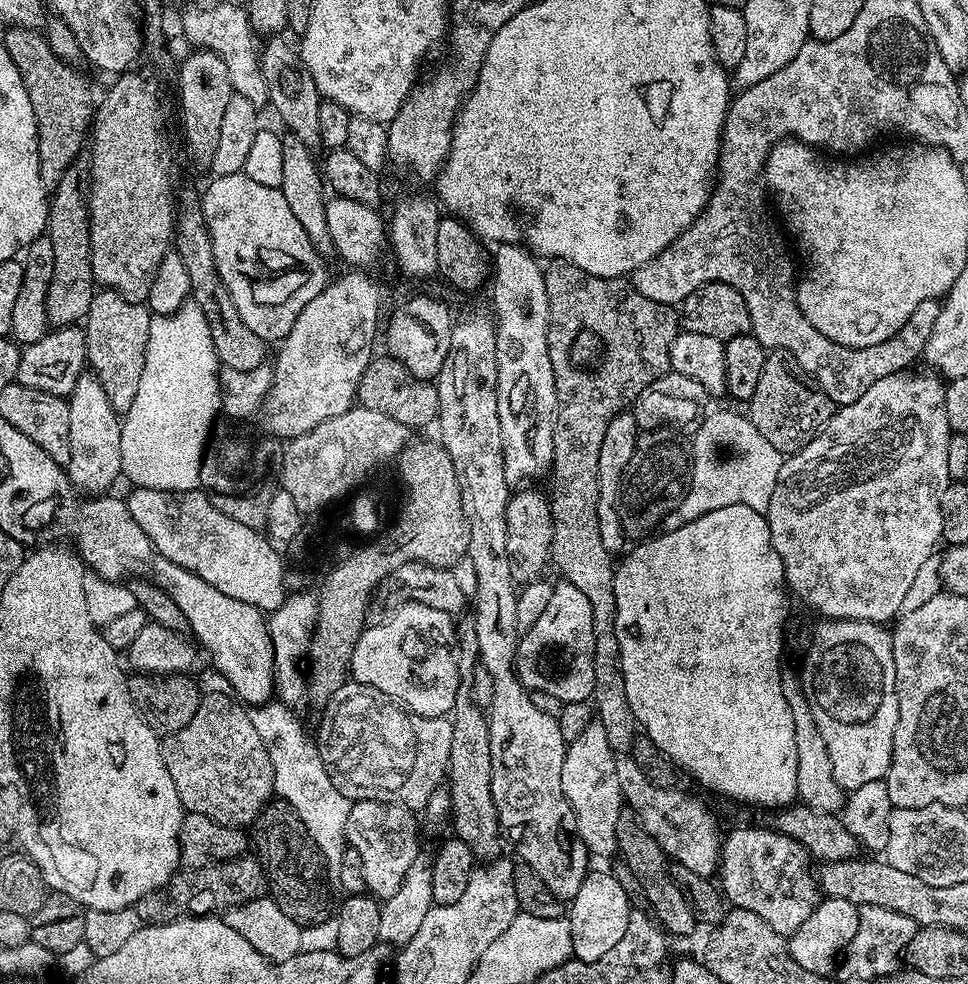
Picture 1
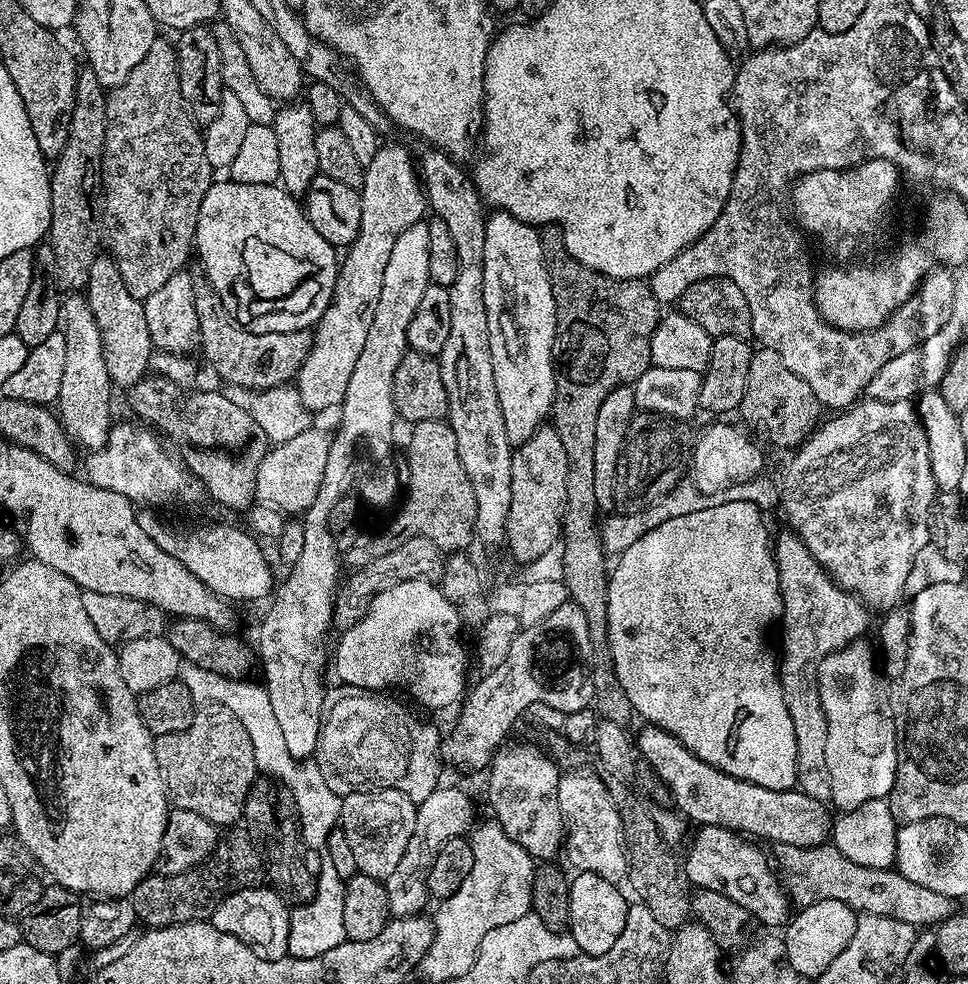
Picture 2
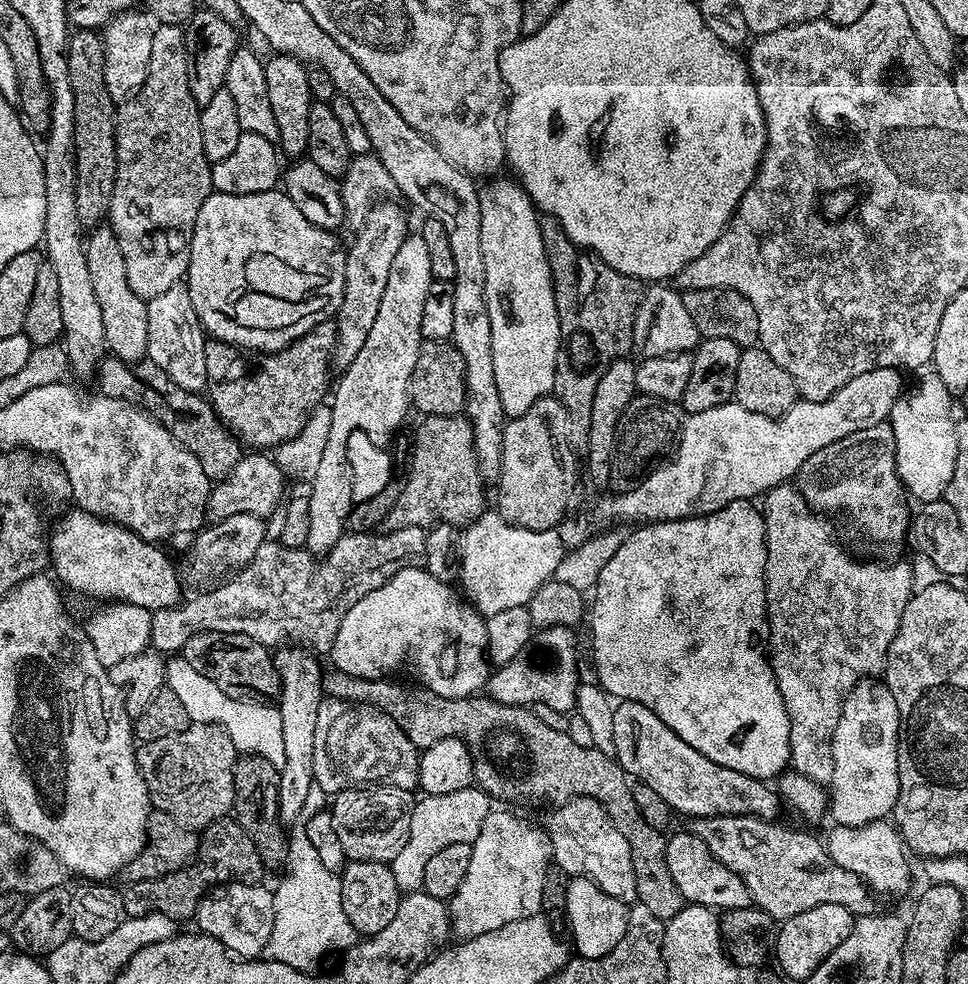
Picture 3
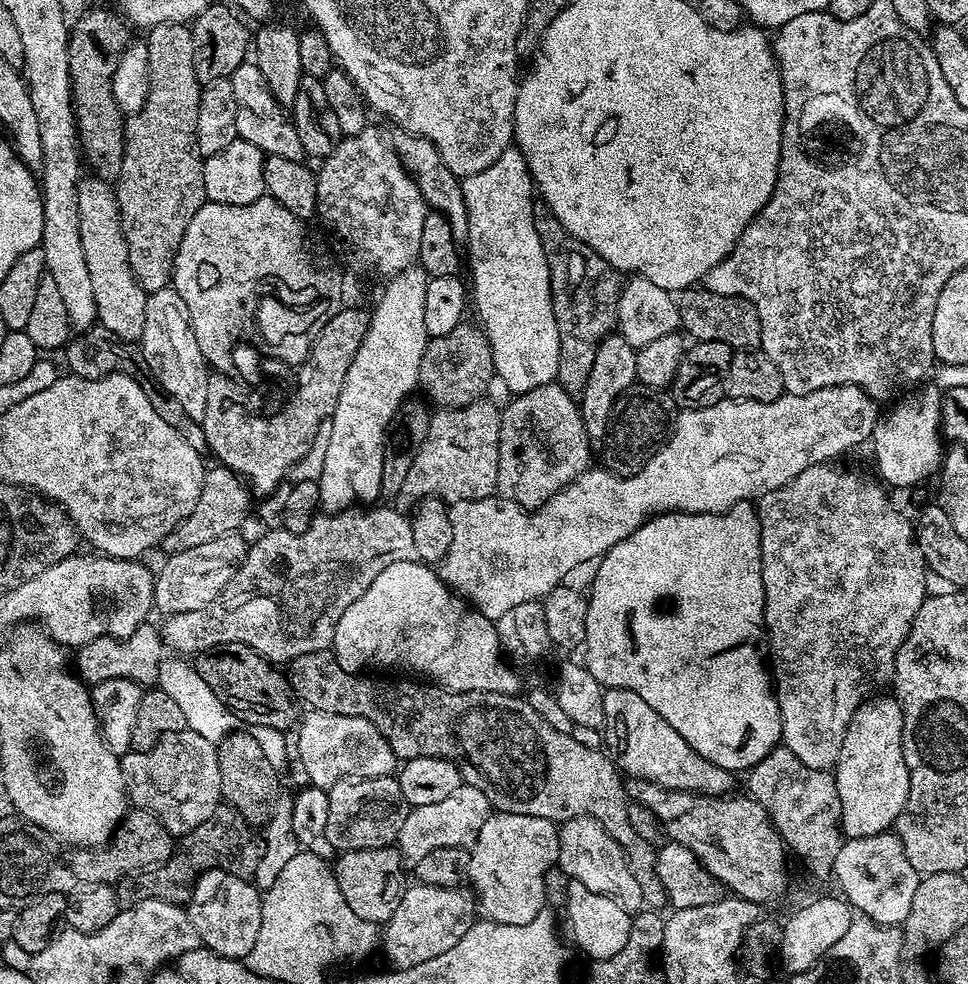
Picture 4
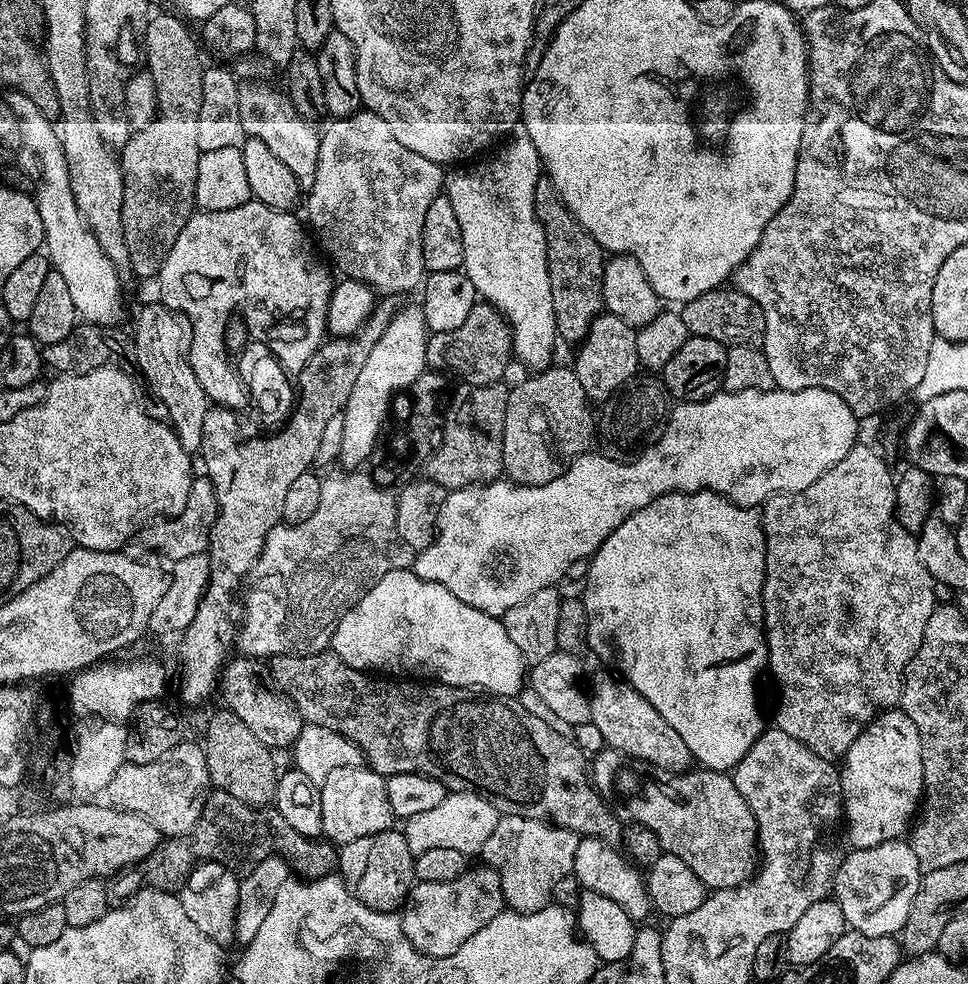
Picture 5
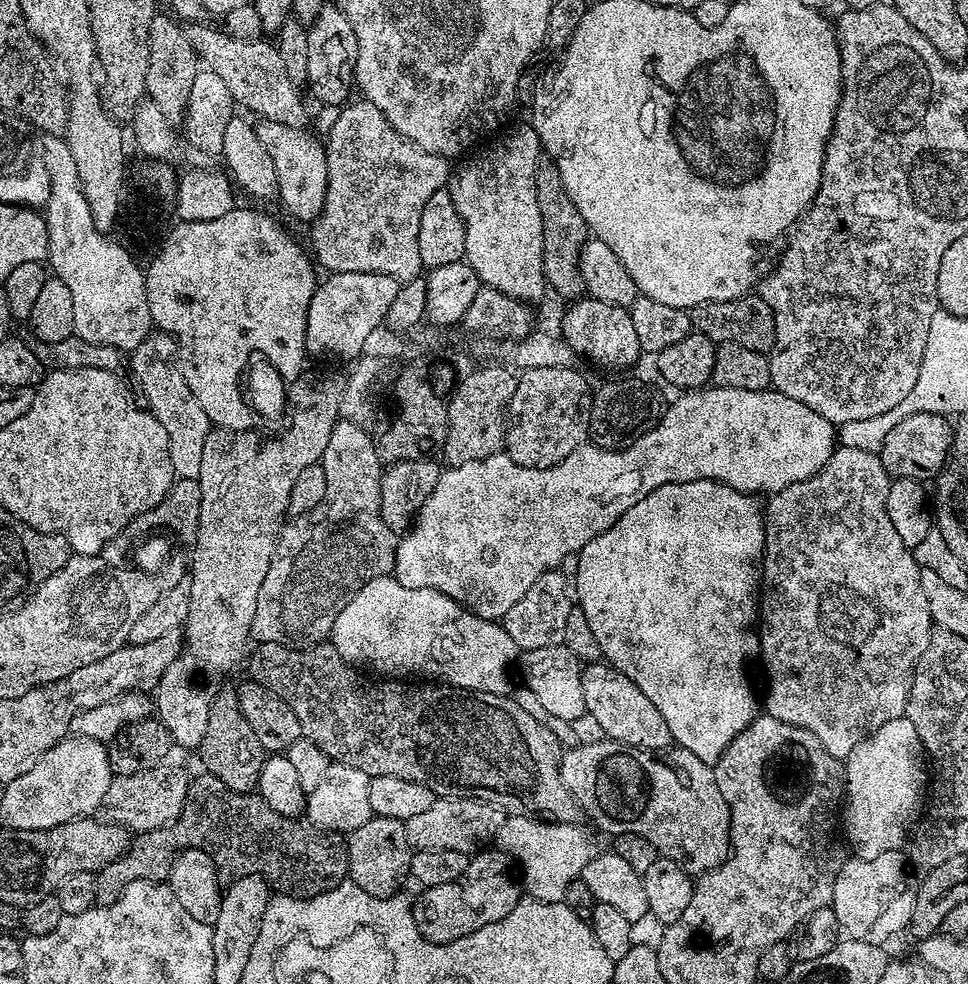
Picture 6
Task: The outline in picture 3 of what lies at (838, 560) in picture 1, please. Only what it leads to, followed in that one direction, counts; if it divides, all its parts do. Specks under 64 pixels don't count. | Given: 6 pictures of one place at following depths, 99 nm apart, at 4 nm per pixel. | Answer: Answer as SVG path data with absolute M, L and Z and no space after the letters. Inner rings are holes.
M888 422L875 424L866 430L858 430L846 438L838 438L838 442L830 442L818 454L810 454L806 462L797 470L794 483L806 498L806 502L814 511L821 514L841 512L852 519L852 524L864 536L877 540L880 544L896 544L910 532L910 512L908 514L909 497L906 489L896 473L895 440Z

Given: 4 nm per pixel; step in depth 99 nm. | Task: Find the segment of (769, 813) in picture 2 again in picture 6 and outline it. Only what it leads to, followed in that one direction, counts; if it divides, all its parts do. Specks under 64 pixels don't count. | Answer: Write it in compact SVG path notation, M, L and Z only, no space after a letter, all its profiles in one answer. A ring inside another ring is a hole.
M588 662L582 668L582 694L586 697L586 712L602 725L605 737L620 744L641 748L647 752L663 752L669 747L670 737L666 718L658 714L654 702L607 662Z

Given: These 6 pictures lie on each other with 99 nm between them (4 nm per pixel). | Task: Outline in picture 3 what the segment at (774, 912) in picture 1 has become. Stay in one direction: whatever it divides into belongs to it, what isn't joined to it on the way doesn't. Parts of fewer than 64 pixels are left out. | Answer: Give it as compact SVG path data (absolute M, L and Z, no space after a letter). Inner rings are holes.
M691 830L675 832L667 837L666 866L670 869L670 878L674 878L674 886L678 886L685 902L705 904L713 910L746 908L752 904L750 894L746 890L746 882L742 882L742 878L738 878L734 870L722 866L722 862L718 862L718 858L710 854L702 838L695 836Z

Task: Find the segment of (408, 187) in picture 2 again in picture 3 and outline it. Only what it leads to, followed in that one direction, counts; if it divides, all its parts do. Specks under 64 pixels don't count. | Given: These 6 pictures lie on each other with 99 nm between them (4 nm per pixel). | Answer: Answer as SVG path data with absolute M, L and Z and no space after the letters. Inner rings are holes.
M389 202L377 203L375 208L368 211L368 217L359 225L356 241L352 248L347 249L346 282L340 308L336 311L336 350L334 364L343 370L358 358L358 350L366 343L370 329L374 327L374 318L378 318L378 306L382 303L382 293L386 290L386 281L390 279L390 266L398 255L398 246L410 234L408 216L396 204Z

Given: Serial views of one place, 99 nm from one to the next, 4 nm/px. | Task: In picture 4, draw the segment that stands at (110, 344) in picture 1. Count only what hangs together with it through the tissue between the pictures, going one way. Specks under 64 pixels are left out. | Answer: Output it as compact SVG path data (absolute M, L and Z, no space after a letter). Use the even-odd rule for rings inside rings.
M95 174L85 175L78 186L78 214L78 234L82 234L82 255L86 257L86 266L90 269L99 327L104 327L109 337L125 342L139 342L142 338L142 326L146 326L148 293L142 290L142 286L138 286L134 270L130 270L130 250L126 250L126 234L122 234L120 221L120 203L116 200L113 185Z

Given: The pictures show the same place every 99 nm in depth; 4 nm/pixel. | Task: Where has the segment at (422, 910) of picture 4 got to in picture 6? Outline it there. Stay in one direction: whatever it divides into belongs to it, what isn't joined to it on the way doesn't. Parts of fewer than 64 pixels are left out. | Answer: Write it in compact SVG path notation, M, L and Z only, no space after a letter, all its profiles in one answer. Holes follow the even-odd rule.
M492 846L469 859L468 869L462 878L446 882L446 886L425 888L419 894L421 896L412 904L412 917L418 930L430 942L445 944L474 930L482 930L482 926L487 924L507 921L508 915L515 908L517 911L521 903L522 884L512 857L500 851L499 847Z

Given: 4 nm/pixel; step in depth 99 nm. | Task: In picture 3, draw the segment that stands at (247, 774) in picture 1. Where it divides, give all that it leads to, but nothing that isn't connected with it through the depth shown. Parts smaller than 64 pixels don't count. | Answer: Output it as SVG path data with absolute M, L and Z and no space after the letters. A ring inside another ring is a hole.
M189 723L186 731L170 734L170 738L158 738L149 744L141 743L136 750L136 765L148 787L153 809L170 814L170 818L193 830L203 830L215 820L225 819L233 811L237 759L234 742L218 724Z

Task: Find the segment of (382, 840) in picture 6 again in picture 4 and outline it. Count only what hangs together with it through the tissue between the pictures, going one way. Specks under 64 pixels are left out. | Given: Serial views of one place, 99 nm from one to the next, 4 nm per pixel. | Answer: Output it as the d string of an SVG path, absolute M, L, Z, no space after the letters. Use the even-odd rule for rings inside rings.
M392 846L341 852L334 860L336 881L342 890L342 898L346 898L346 906L350 906L358 918L377 926L387 924L394 910L398 910L398 902L406 887L404 867L405 861Z

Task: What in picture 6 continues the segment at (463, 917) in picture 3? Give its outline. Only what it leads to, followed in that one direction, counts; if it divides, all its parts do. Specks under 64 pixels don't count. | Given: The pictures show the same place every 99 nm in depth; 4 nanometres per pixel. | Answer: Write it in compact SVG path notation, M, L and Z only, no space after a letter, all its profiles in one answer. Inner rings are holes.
M509 815L500 828L498 847L518 865L522 888L531 899L561 903L566 890L580 879L582 870L592 860L594 849L588 832L579 823L558 824L534 816Z

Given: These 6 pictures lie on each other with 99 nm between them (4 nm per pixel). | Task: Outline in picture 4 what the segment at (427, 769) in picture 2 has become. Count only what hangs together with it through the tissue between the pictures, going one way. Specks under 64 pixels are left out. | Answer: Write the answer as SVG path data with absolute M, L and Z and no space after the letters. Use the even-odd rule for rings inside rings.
M312 710L309 716L299 721L300 733L294 740L294 752L300 755L300 764L308 775L309 785L323 788L332 787L345 778L360 778L365 775L364 764L380 764L392 756L392 747L381 742L382 737L377 728L372 727L361 716L339 716L329 712Z

